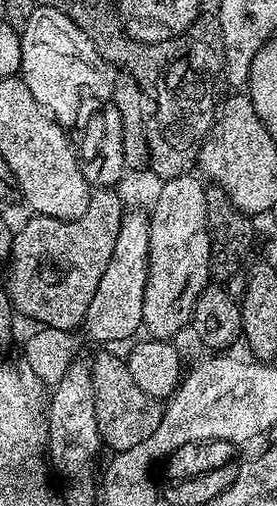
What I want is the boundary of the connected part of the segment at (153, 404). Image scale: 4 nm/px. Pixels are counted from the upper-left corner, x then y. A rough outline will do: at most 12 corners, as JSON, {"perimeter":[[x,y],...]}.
{"perimeter":[[121,355],[89,366],[103,445],[115,453],[160,426],[163,401],[135,389]]}

